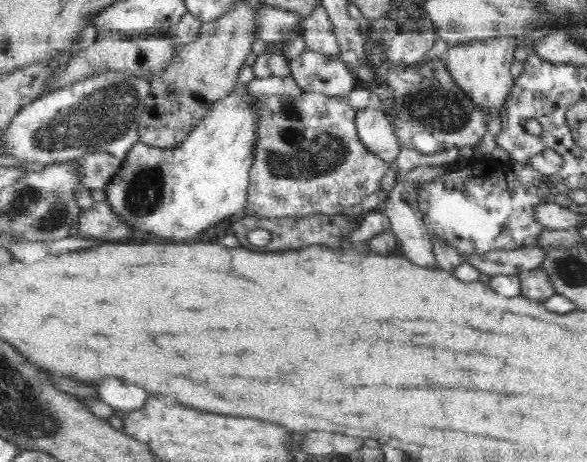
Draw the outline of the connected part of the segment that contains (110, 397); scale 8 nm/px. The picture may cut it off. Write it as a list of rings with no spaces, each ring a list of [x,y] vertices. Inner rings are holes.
[[[107,378],[105,382],[99,384],[97,388],[99,398],[117,410],[118,413],[131,412],[131,410],[141,410],[145,402],[149,400],[149,394],[141,390],[135,384],[125,384],[115,378]]]

